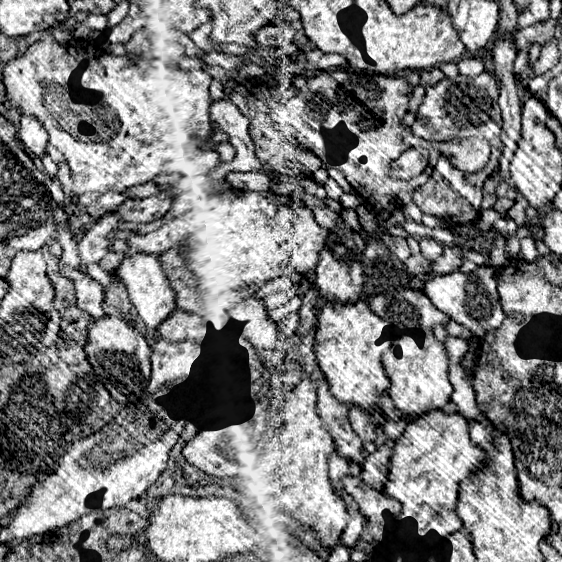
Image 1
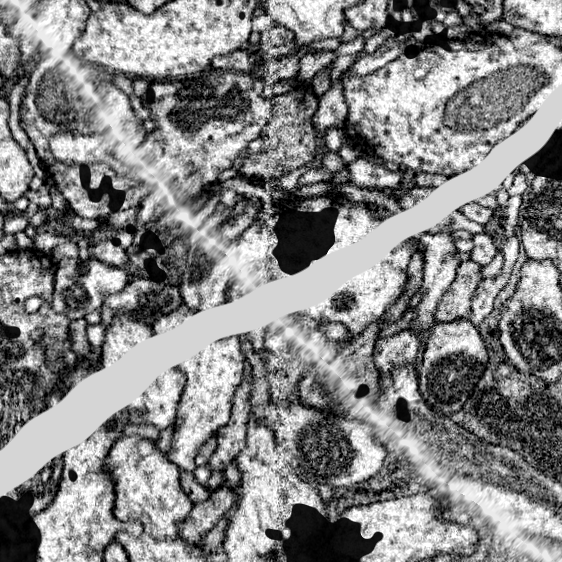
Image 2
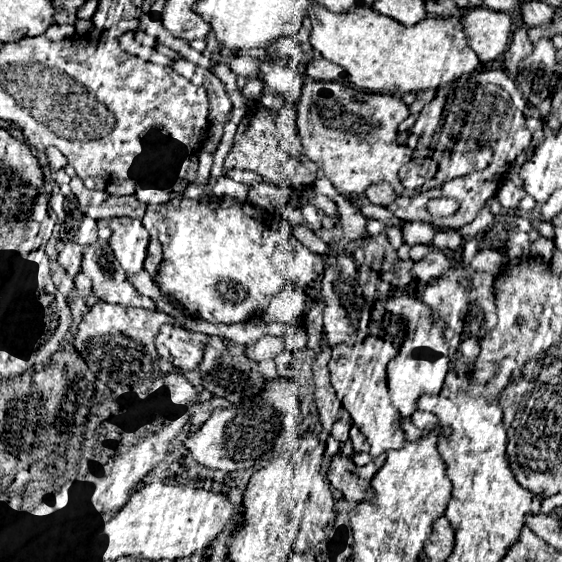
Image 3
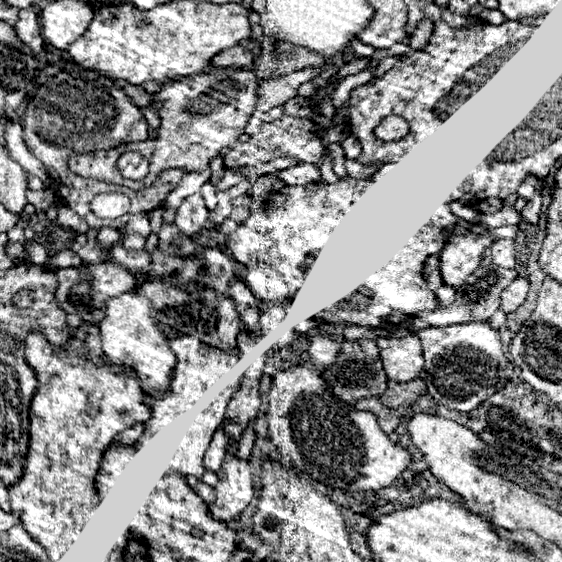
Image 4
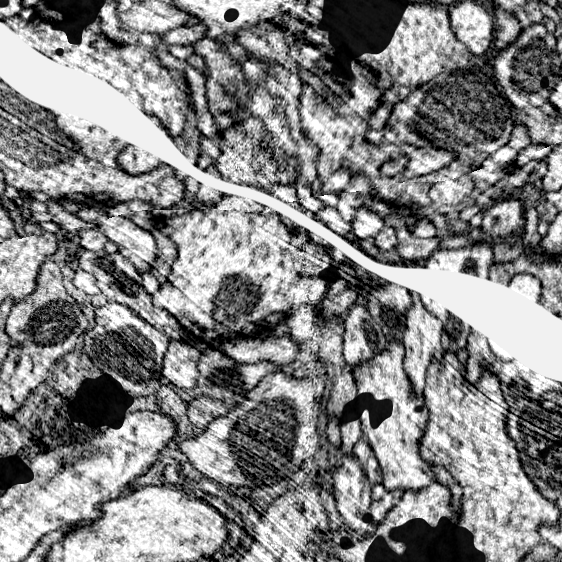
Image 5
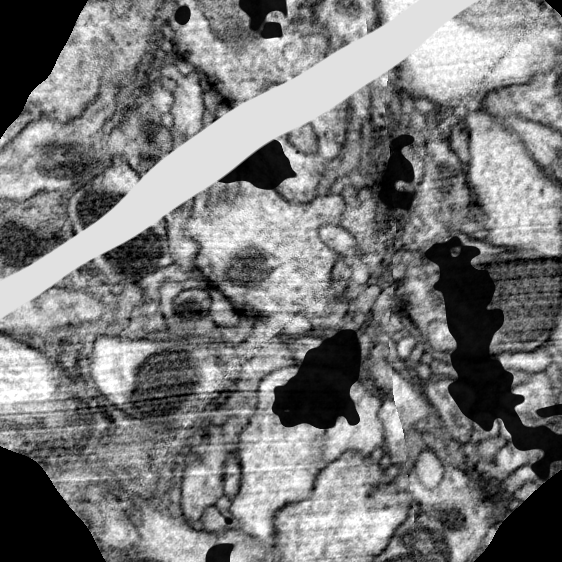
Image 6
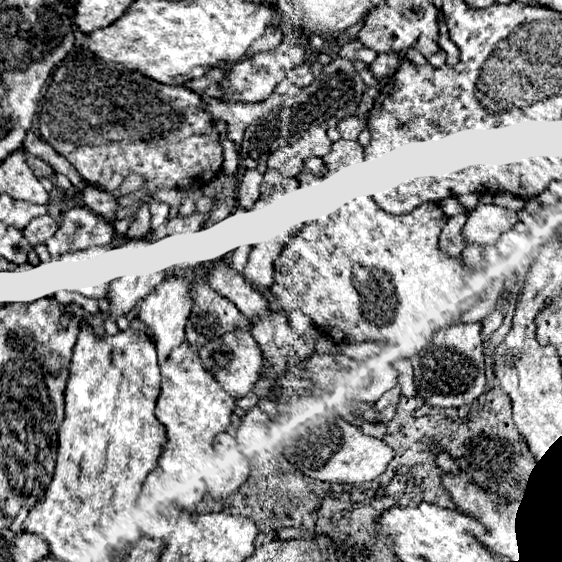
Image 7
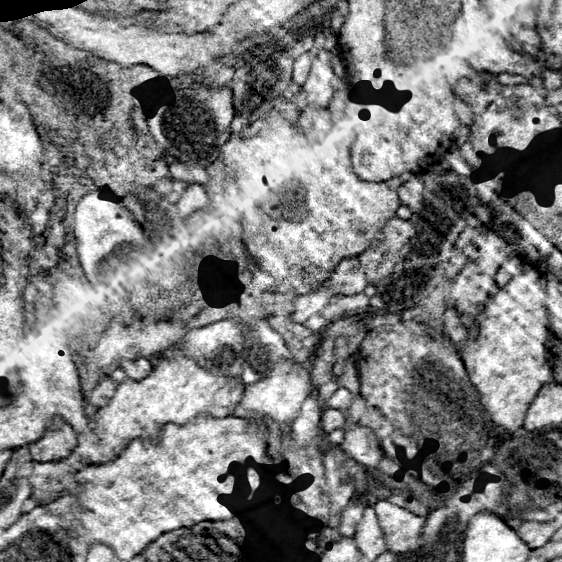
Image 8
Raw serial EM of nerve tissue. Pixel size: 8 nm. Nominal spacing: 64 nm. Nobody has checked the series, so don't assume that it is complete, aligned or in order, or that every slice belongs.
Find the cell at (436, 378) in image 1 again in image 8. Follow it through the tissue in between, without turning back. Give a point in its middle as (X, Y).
(279, 395)

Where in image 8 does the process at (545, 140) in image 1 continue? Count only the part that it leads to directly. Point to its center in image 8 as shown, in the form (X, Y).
(402, 534)

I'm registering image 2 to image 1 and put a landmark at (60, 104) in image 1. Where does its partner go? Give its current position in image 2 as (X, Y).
(504, 95)

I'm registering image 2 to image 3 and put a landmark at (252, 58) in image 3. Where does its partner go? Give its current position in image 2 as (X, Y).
(309, 50)

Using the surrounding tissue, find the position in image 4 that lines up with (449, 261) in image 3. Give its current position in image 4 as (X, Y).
(102, 254)

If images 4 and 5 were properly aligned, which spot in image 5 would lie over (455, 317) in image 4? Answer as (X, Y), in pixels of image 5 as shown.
(139, 308)

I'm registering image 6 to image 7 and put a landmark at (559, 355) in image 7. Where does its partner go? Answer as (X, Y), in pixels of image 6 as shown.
(35, 123)

